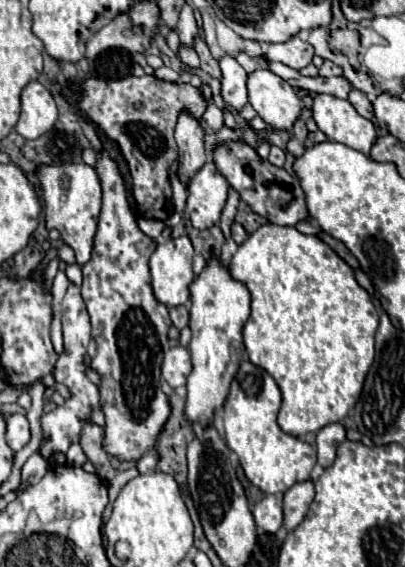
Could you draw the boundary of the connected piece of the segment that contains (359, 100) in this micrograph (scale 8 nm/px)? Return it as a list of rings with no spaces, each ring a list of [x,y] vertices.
[[[351,89],[351,93],[349,93],[349,103],[355,107],[355,111],[357,111],[361,117],[373,121],[373,125],[379,129],[377,119],[375,119],[375,115],[373,115],[373,105],[371,105],[371,101],[367,99],[365,93],[361,93],[361,91],[357,91],[357,89]]]

